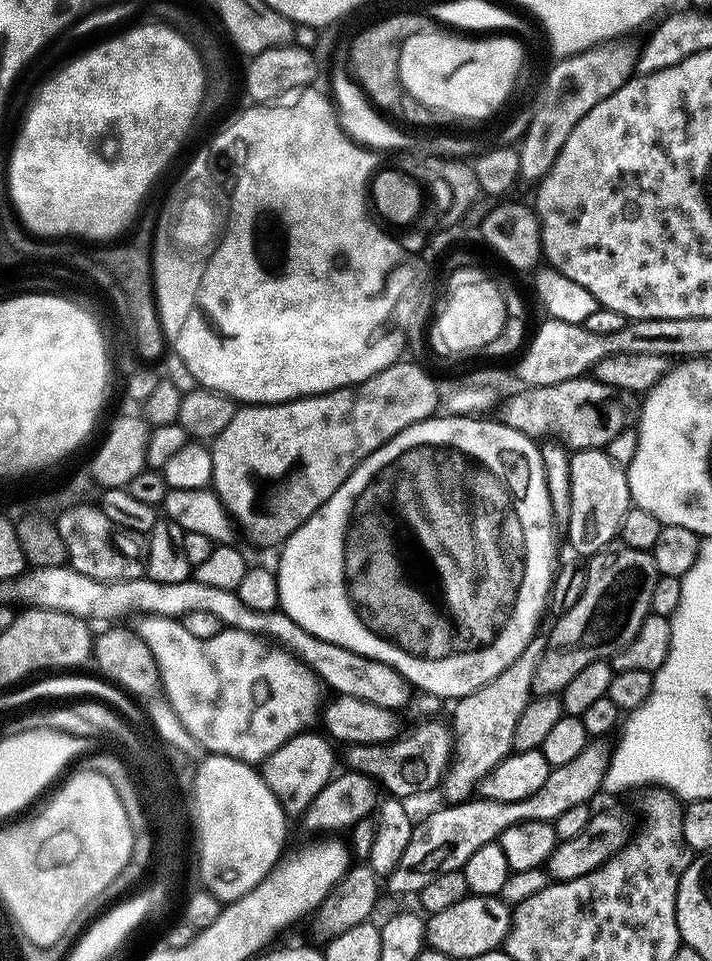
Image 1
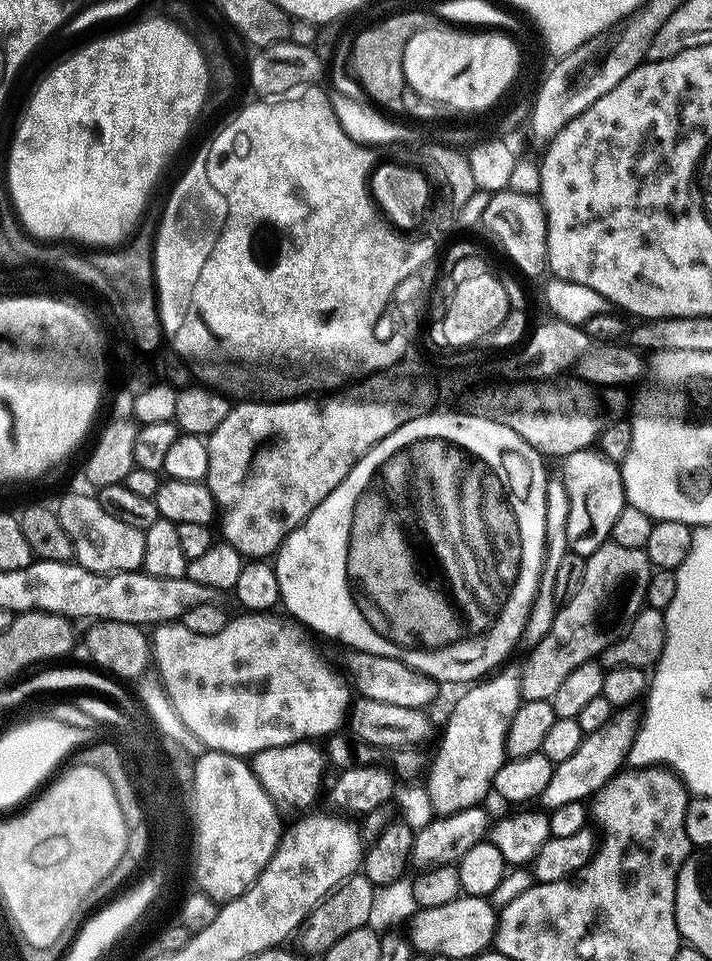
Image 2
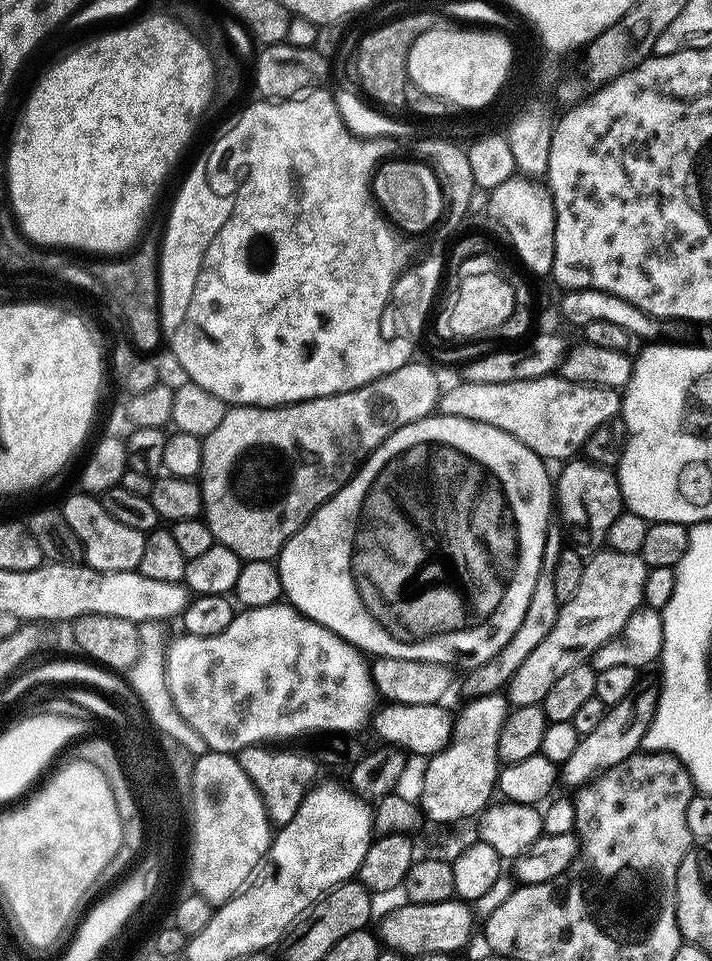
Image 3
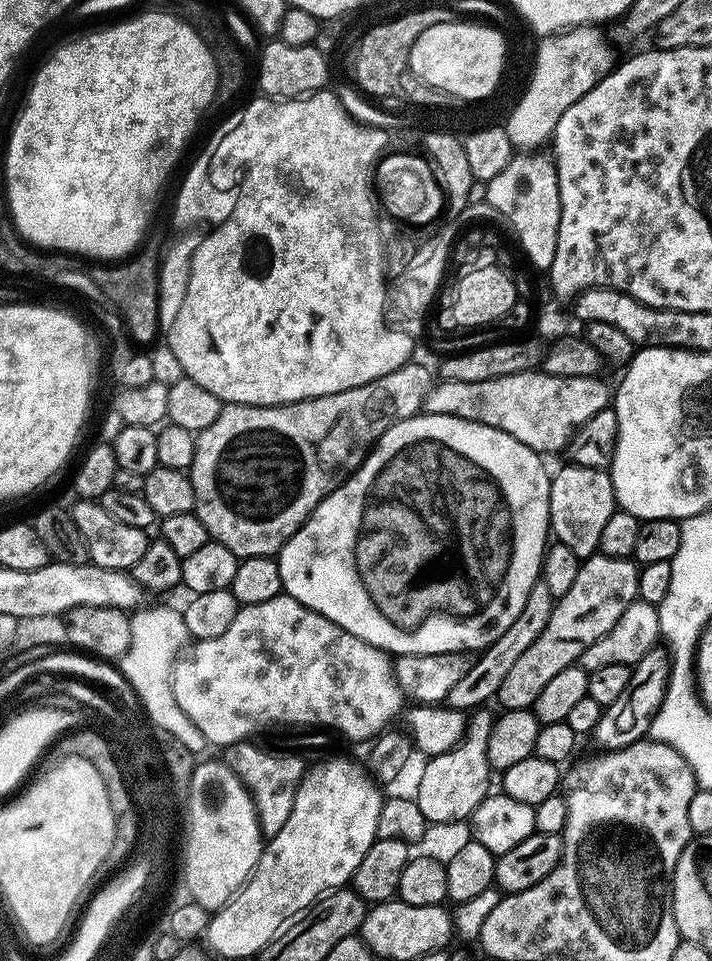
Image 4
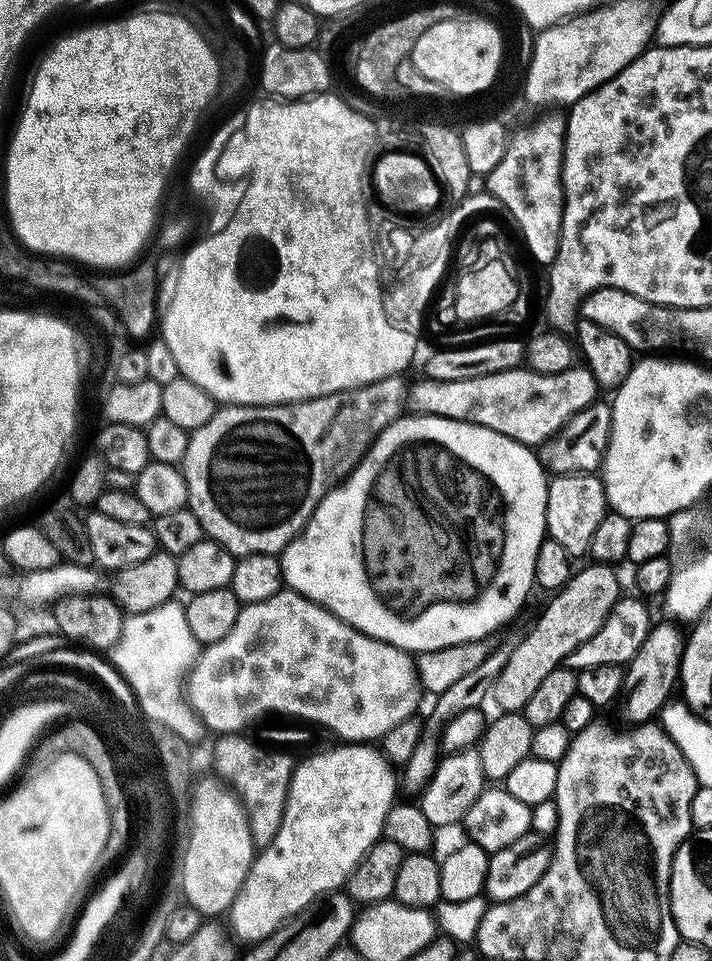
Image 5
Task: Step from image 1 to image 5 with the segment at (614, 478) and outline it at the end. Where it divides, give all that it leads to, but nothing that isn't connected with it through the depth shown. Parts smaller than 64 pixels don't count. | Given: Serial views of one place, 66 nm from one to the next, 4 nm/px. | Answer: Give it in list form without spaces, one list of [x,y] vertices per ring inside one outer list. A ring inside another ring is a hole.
[[[583,472],[556,474],[548,482],[548,501],[546,502],[546,532],[551,540],[566,546],[573,558],[583,557],[590,546],[590,538],[594,538],[594,530],[598,530],[598,522],[602,522],[604,513],[609,511],[608,499],[604,493],[604,482],[599,475]]]

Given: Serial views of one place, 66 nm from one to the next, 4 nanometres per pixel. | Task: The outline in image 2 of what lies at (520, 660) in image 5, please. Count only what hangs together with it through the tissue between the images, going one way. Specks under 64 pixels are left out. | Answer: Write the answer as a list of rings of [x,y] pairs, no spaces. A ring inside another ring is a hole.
[[[609,542],[603,544],[598,550],[594,550],[594,554],[585,559],[582,586],[578,586],[578,594],[574,594],[574,598],[570,598],[570,602],[557,607],[554,626],[550,626],[550,634],[546,634],[546,638],[542,638],[542,642],[533,645],[532,654],[524,668],[522,667],[521,697],[524,700],[551,700],[554,690],[558,690],[561,682],[577,666],[582,666],[582,662],[597,659],[609,646],[623,638],[630,630],[636,616],[646,606],[644,602],[646,588],[650,586],[653,571],[650,558],[642,548],[629,550],[626,546],[618,546]]]

